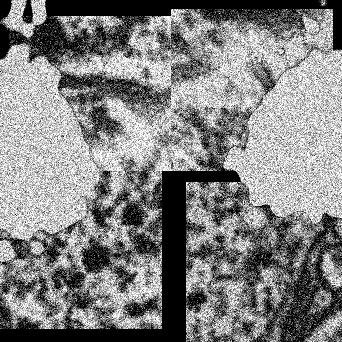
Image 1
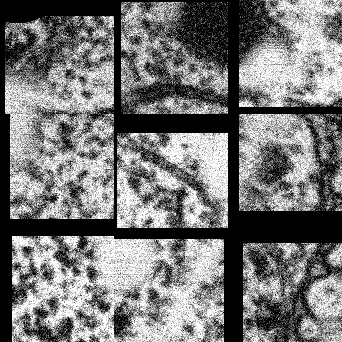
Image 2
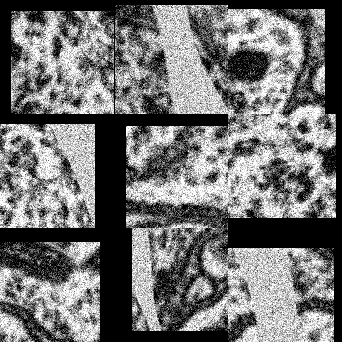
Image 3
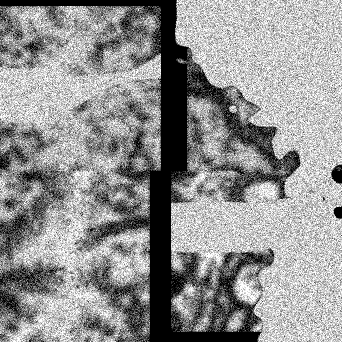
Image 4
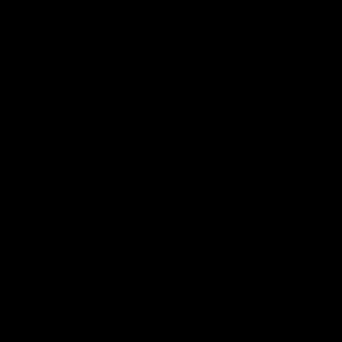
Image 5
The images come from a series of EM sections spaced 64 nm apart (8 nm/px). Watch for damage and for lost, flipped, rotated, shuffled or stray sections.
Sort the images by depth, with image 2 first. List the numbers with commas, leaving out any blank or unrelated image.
2, 3, 1, 4

